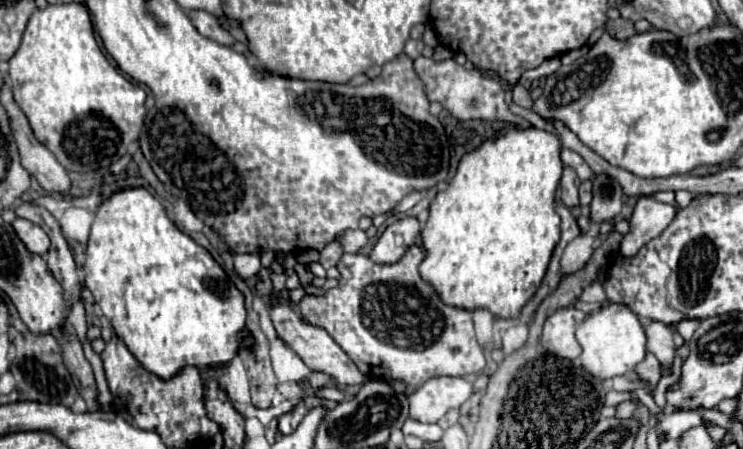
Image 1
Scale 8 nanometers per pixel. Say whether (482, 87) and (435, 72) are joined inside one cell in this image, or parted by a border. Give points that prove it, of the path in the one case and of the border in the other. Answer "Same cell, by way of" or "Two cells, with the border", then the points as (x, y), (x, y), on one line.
Same cell, by way of (451, 71)

